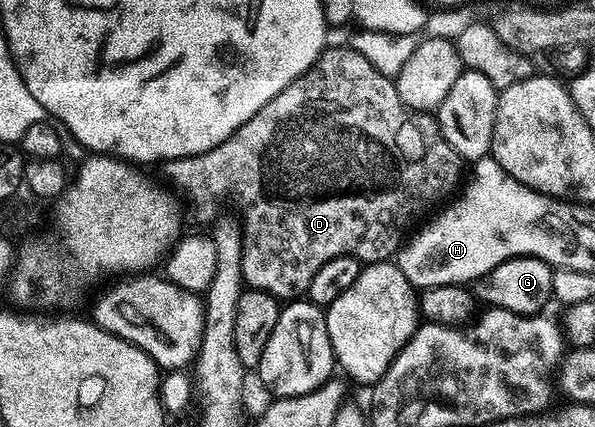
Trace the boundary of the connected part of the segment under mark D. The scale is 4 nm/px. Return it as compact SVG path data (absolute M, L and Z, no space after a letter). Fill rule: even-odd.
M328 47L302 76L282 91L278 91L278 95L274 95L274 99L270 99L270 103L266 103L262 111L246 119L246 123L242 123L242 127L238 127L238 131L234 131L225 141L218 143L218 147L198 156L179 157L173 161L163 162L162 169L165 179L178 192L185 193L200 214L212 214L216 205L222 201L229 201L240 212L238 230L241 237L243 282L251 290L260 290L281 302L291 303L307 294L314 275L318 275L319 269L325 263L330 263L330 259L356 257L362 263L371 263L395 258L401 246L405 244L406 238L413 232L412 224L415 221L423 222L439 201L447 202L453 196L451 193L455 191L456 184L460 181L460 165L462 166L462 159L454 151L454 147L446 143L440 130L440 122L431 112L411 109L409 105L402 103L393 78L382 75L382 71L378 71L368 59L362 59L362 55L358 55L351 47L344 49Z

